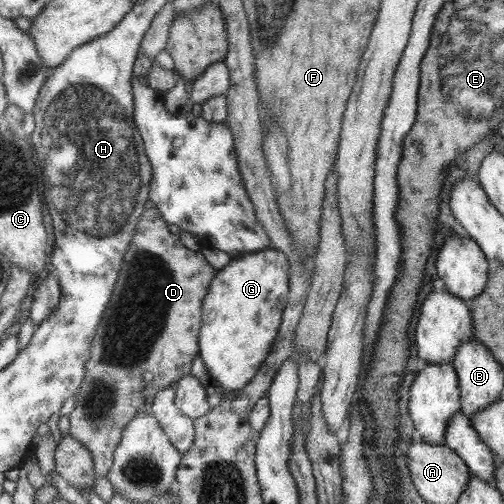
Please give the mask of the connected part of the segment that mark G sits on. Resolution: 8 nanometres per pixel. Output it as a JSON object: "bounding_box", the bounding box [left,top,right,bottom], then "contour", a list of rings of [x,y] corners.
{"bounding_box":[199,250,287,390],"contour":[[[263,250],[232,259],[217,270],[204,296],[205,324],[201,324],[199,358],[213,384],[240,390],[263,366],[277,336],[287,298],[287,260],[281,251]]]}

